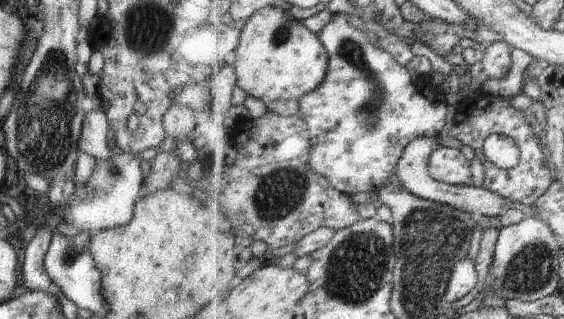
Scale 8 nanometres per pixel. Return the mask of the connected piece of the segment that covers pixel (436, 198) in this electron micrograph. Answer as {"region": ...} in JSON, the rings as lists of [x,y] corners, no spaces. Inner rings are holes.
{"region":[[[431,137],[414,139],[412,143],[406,146],[405,153],[401,157],[401,161],[398,162],[396,171],[397,176],[401,179],[401,182],[405,184],[406,189],[425,200],[432,200],[433,202],[452,206],[457,210],[468,212],[476,218],[481,215],[484,215],[484,217],[500,217],[501,213],[506,210],[504,209],[504,205],[506,205],[507,198],[503,198],[484,187],[475,188],[471,185],[453,186],[439,182],[433,178],[433,175],[429,172],[429,161],[435,148],[434,139]]]}

